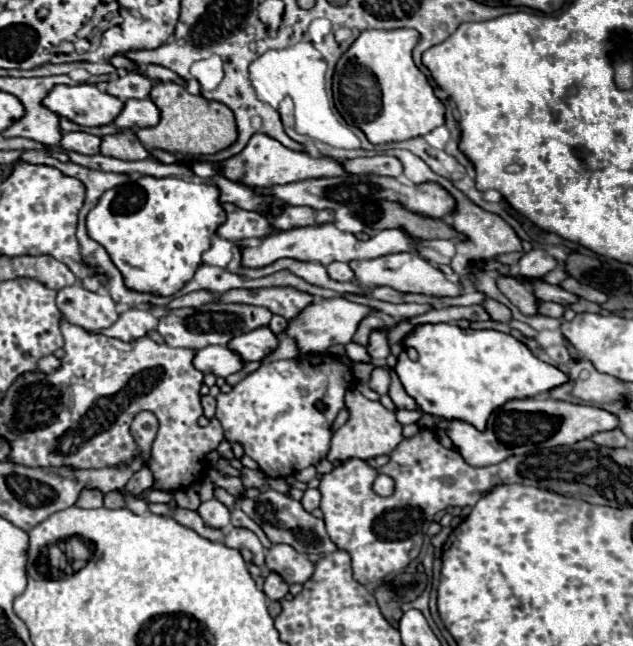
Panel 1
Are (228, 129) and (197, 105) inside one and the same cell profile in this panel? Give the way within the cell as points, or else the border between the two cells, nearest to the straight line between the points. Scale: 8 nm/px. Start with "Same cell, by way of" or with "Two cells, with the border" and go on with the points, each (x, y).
Same cell, by way of (207, 120)

